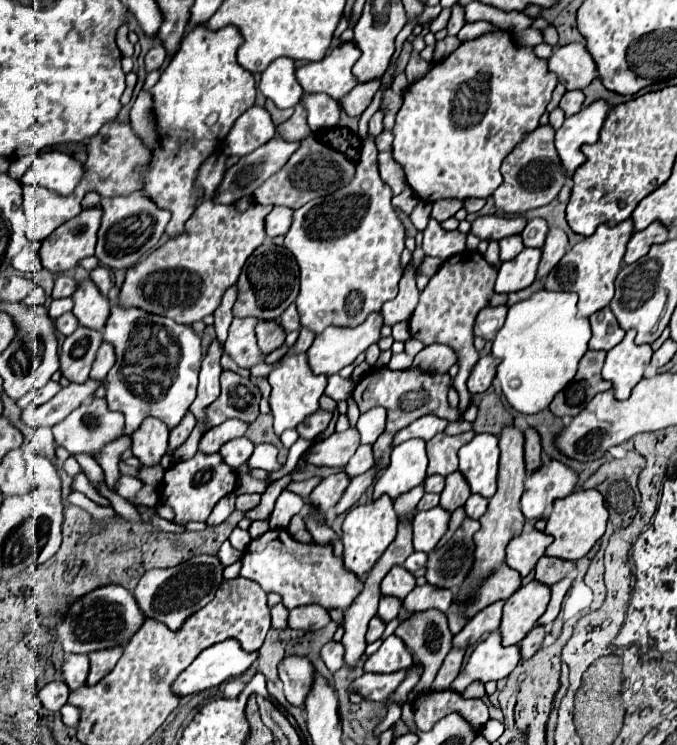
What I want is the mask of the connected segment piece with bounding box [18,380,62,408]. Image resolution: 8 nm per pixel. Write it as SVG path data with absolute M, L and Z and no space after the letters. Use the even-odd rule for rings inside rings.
M50 380L48 384L44 384L42 388L36 388L36 390L30 390L24 398L20 398L18 400L18 406L22 406L22 408L28 408L30 404L44 404L44 402L48 402L56 392L60 392L62 390L62 386L60 386L60 382L54 382L54 380Z

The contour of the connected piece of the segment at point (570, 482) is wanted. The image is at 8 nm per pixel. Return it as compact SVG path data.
M548 460L538 470L526 476L526 490L522 494L522 514L528 520L538 520L546 514L556 498L572 494L578 484L578 472L558 460Z

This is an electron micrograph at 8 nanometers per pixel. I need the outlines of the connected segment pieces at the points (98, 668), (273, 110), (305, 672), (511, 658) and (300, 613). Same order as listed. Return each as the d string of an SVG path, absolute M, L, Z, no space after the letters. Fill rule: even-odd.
M112 646L112 648L104 648L104 650L96 650L90 652L90 674L86 684L96 684L100 678L104 678L120 660L124 646Z
M266 100L264 108L268 108L268 110L270 110L270 116L272 116L272 122L274 122L274 124L280 124L280 122L288 120L288 118L294 114L294 108L288 108L288 110L280 110L280 108L278 108L276 104L272 104L270 100Z
M292 656L284 658L280 664L280 680L284 684L284 694L286 700L294 706L304 706L306 696L310 694L316 676L316 668L308 658L302 656Z
M496 630L474 648L464 672L452 682L452 690L462 692L474 680L502 680L516 668L520 662L520 644L502 646L500 636L502 634Z
M318 604L298 606L298 608L290 610L288 624L290 624L290 628L300 628L300 630L320 630L330 624L330 614L326 608L322 608Z

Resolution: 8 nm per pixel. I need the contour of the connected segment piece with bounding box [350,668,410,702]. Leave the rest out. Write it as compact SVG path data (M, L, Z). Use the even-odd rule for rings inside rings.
M410 668L396 670L396 672L390 672L390 674L366 672L360 678L356 678L350 688L360 692L366 700L382 702L390 692L394 692L402 684L402 680L408 676L408 672L410 672Z

